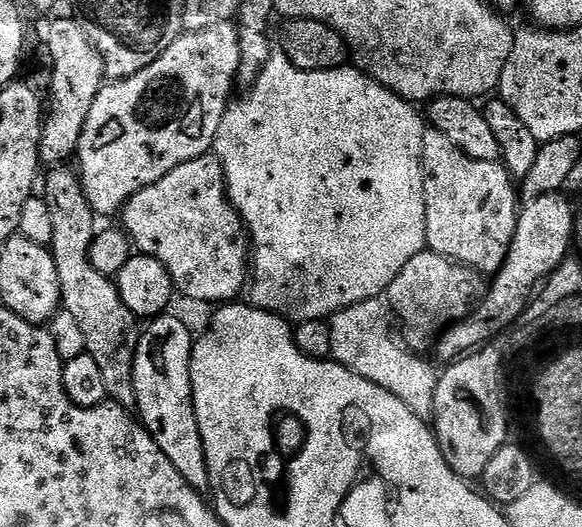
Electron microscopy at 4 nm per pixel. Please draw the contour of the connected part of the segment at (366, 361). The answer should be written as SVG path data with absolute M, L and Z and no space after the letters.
M369 298L343 310L337 310L328 321L332 332L330 358L333 361L356 372L356 376L364 376L364 380L372 380L372 384L380 384L380 388L388 388L388 392L392 392L394 396L404 400L404 404L408 404L408 408L412 408L412 412L416 412L416 416L429 419L433 415L439 367L433 361L431 361L432 363L425 362L422 359L425 357L421 353L406 347L406 343L396 333L396 319L389 305L382 298Z

